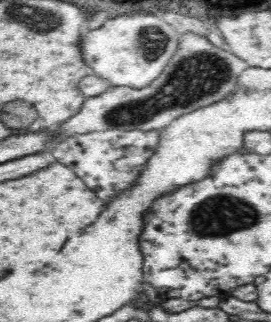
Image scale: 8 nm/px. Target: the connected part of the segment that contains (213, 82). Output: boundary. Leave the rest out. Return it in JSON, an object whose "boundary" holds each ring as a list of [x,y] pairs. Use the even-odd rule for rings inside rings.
{"boundary":[[[196,33],[178,34],[179,42],[163,72],[142,89],[110,86],[99,97],[88,98],[80,112],[62,123],[59,139],[76,134],[102,132],[110,129],[121,131],[160,131],[172,120],[206,105],[212,105],[237,87],[240,74],[249,65],[226,49],[218,49],[206,37]]]}

